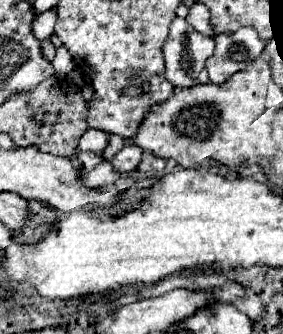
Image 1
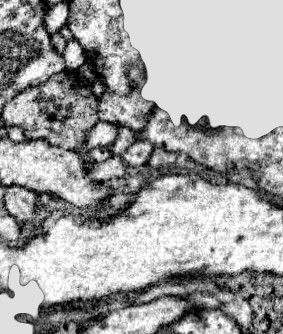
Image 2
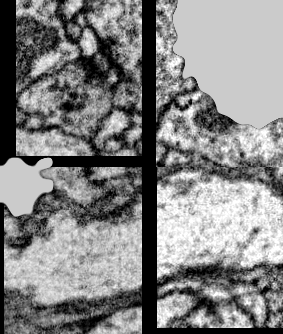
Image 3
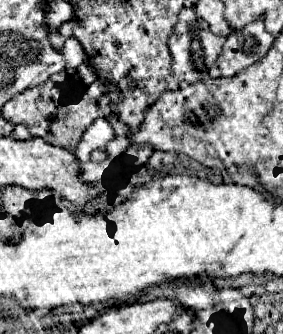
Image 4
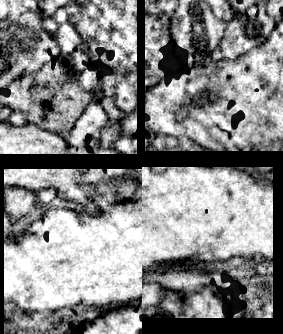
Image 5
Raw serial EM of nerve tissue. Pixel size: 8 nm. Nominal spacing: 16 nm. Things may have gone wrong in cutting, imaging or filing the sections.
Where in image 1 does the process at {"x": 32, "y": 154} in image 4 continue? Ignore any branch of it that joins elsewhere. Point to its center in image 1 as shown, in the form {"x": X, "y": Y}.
{"x": 52, "y": 179}

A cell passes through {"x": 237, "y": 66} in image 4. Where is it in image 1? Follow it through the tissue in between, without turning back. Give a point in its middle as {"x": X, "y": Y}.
{"x": 235, "y": 52}

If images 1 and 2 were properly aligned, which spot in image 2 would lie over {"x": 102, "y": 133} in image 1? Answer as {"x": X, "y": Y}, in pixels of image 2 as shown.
{"x": 113, "y": 127}

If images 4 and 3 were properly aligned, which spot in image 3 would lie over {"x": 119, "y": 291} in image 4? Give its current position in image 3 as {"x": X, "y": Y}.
{"x": 123, "y": 291}

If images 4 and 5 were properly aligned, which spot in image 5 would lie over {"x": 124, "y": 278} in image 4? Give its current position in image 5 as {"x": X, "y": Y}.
{"x": 128, "y": 280}

